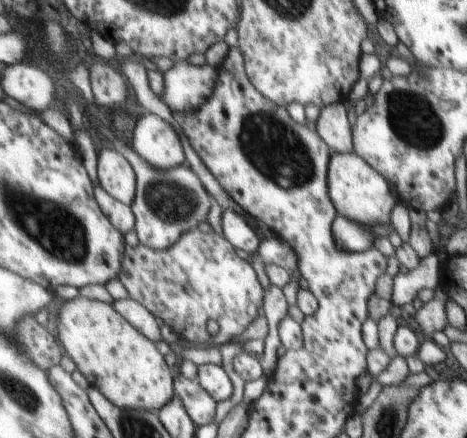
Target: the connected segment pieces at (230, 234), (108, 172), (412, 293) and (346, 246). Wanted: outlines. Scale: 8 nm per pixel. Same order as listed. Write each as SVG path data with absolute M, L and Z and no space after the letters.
M234 210L223 211L221 218L224 234L243 254L254 253L261 248L264 240L252 227L246 216L234 212Z
M106 148L100 152L99 182L117 200L126 205L134 205L138 174L133 163L116 148Z
M436 253L420 259L416 268L406 274L398 273L394 278L391 303L398 307L414 301L422 289L434 289L439 286L440 265Z
M339 214L334 220L334 239L336 246L340 250L363 252L372 247L376 238L386 236L389 238L391 232L396 232L396 228L389 224L380 224L380 226L362 226L344 214Z

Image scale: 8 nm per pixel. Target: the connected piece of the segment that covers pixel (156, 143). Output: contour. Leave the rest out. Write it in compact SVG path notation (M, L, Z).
M146 114L139 119L132 140L136 152L160 170L172 170L187 161L182 136L158 114Z

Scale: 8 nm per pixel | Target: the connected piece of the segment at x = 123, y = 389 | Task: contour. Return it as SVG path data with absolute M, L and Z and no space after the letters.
M78 296L62 306L59 337L77 368L118 408L161 411L176 398L172 368L158 344L126 320L113 304Z

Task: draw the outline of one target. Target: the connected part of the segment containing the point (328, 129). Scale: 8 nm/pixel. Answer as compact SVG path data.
M337 103L324 108L317 131L333 153L354 153L354 130L346 104Z

